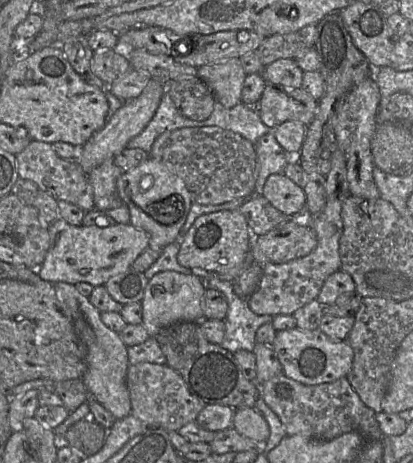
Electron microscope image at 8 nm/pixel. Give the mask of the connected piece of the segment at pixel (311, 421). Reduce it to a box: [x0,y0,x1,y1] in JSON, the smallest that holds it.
[259,373,384,441]

